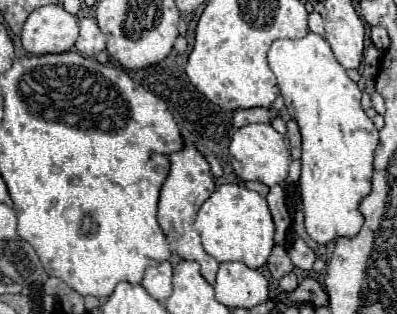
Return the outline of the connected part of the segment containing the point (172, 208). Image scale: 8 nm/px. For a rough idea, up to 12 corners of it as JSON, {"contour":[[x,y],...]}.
{"contour":[[186,142],[170,156],[158,224],[170,250],[208,284],[218,262],[194,232],[214,192],[208,162]]}

